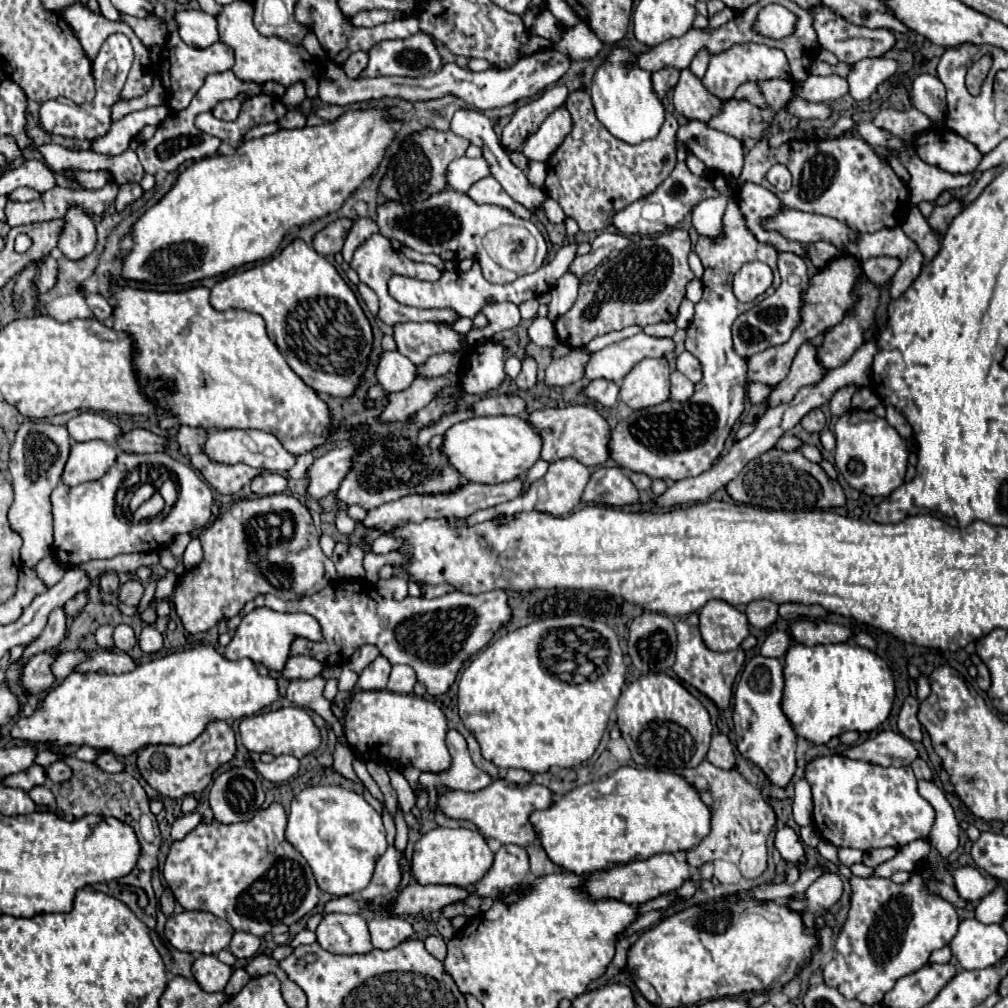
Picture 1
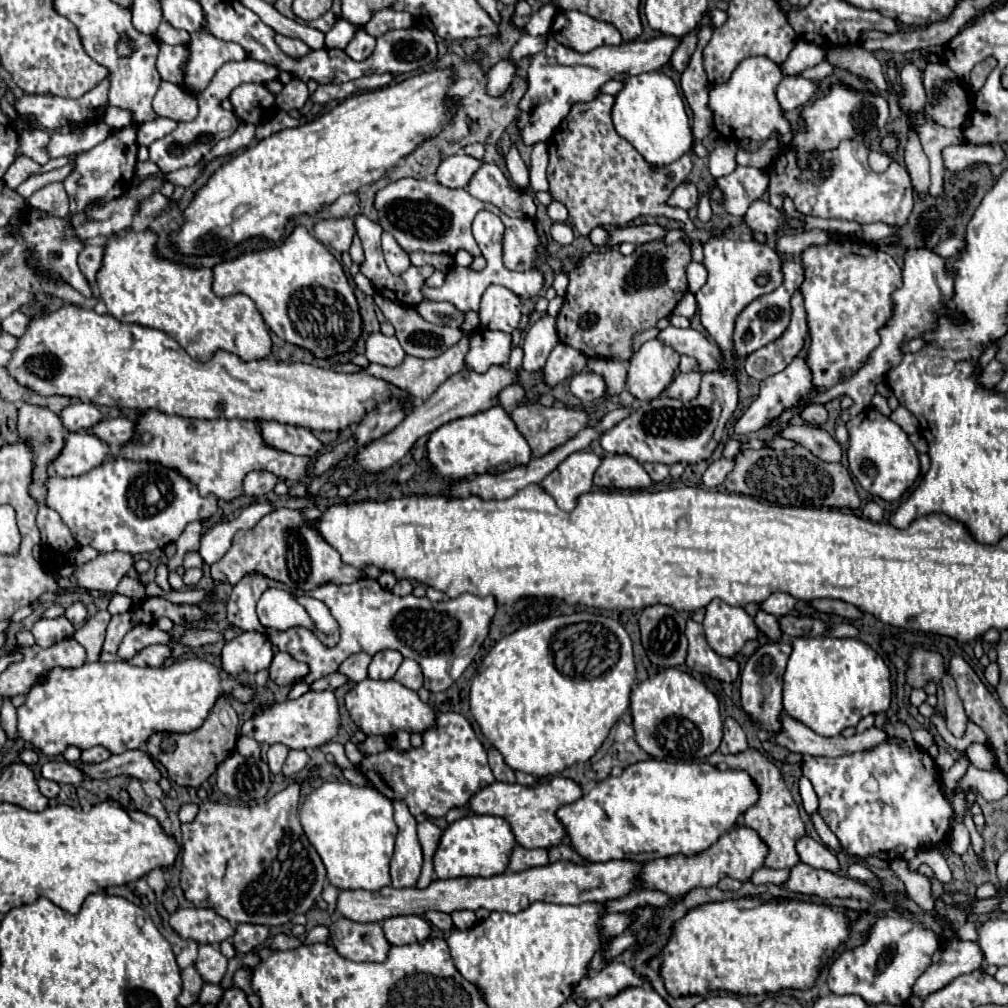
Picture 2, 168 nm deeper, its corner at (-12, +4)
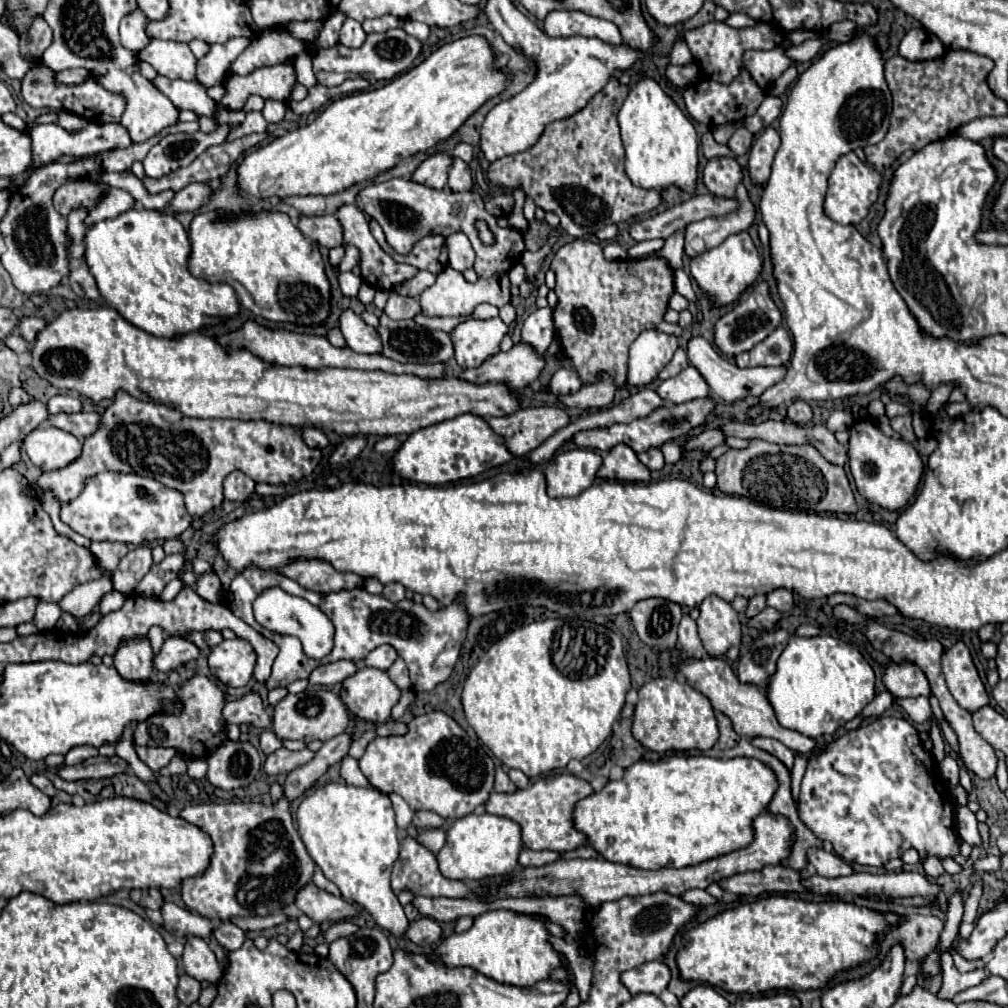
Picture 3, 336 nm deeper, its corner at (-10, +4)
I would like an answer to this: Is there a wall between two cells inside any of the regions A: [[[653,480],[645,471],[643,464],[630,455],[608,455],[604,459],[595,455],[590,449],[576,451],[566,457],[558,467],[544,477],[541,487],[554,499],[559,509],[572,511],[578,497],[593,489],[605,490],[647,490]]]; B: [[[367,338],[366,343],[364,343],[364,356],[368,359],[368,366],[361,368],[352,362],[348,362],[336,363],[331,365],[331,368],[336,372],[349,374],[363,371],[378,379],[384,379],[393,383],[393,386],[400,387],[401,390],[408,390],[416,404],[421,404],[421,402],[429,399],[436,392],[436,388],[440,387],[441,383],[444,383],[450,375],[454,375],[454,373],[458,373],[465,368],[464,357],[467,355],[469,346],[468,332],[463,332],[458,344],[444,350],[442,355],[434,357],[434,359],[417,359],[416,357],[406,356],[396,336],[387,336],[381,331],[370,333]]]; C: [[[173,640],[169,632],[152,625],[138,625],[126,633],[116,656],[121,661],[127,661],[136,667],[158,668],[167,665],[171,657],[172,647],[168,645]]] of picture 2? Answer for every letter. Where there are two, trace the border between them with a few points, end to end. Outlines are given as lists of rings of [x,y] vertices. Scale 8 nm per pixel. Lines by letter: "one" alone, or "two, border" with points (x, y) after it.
A: two, border (601, 459), (592, 477), (594, 488)
B: two, border (407, 356), (395, 366), (381, 365), (377, 362), (369, 363)
C: two, border (167, 644), (149, 644), (127, 661)

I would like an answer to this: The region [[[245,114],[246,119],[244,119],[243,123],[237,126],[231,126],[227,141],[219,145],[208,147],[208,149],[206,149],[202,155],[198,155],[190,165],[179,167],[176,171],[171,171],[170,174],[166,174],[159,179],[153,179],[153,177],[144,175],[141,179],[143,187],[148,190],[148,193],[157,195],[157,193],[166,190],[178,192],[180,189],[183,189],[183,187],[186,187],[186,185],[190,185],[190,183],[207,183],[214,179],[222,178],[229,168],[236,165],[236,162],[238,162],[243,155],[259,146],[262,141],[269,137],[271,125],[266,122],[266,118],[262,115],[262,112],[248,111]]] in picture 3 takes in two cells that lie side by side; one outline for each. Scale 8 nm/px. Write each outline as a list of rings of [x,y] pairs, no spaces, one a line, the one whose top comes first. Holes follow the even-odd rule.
[[[248,111],[245,114],[246,119],[244,119],[243,123],[231,126],[227,140],[234,140],[242,136],[269,131],[271,125],[266,122],[266,118],[262,115],[262,112]]]
[[[263,131],[263,133],[242,136],[238,139],[227,140],[219,145],[208,147],[208,149],[206,149],[202,155],[198,155],[190,165],[179,167],[176,171],[171,171],[170,174],[166,174],[159,179],[153,179],[153,177],[144,175],[141,179],[143,187],[148,190],[148,193],[157,195],[157,193],[166,190],[178,192],[180,189],[183,189],[183,187],[186,187],[186,185],[190,185],[190,183],[207,183],[214,179],[222,178],[231,166],[236,165],[236,162],[248,151],[259,146],[262,141],[269,137],[269,134],[270,131]]]

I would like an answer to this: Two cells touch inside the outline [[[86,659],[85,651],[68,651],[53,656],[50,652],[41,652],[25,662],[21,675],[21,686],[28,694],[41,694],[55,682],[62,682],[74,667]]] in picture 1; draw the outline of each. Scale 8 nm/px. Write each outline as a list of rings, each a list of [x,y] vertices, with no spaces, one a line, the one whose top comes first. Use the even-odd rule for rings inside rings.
[[[68,651],[68,653],[55,656],[50,665],[50,670],[57,682],[62,682],[73,672],[74,667],[84,659],[86,659],[85,651]]]
[[[41,652],[25,662],[20,681],[26,693],[39,695],[57,682],[50,670],[54,658],[50,652]]]

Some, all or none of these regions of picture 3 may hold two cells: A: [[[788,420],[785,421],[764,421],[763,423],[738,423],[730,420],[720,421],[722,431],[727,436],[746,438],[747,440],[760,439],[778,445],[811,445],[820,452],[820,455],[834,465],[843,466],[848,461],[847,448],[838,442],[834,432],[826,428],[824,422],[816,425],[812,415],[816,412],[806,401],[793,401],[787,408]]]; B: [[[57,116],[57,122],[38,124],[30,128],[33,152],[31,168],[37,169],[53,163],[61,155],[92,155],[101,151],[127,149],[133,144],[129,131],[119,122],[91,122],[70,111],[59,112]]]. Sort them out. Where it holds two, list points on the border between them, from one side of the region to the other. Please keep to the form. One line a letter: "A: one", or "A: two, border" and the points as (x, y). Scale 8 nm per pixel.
A: two, border (788, 420), (804, 425), (814, 422)
B: two, border (57, 122), (59, 126), (70, 132), (78, 132), (91, 122)

